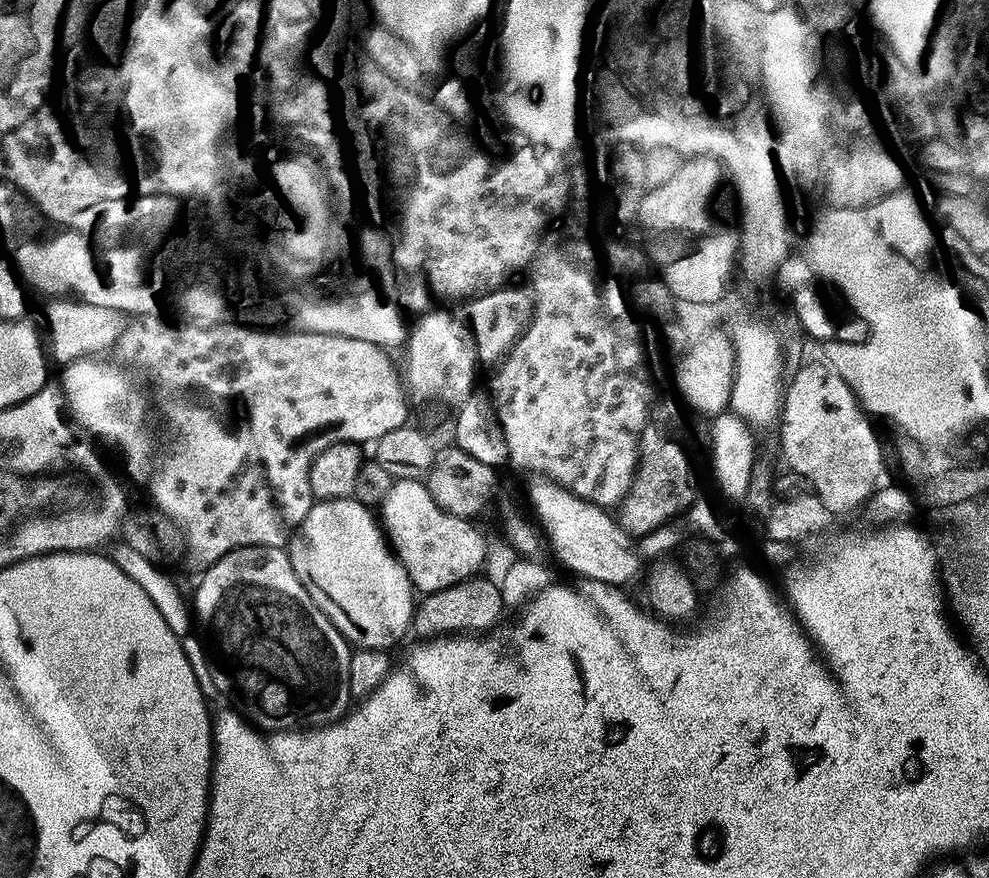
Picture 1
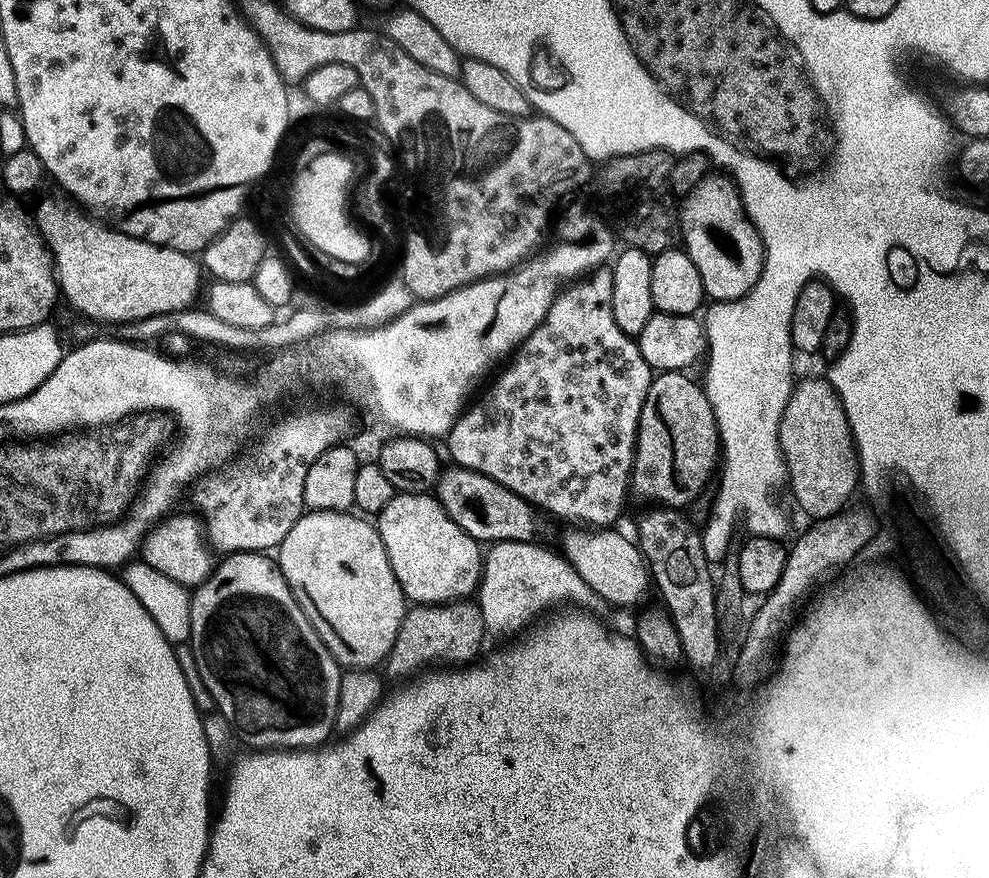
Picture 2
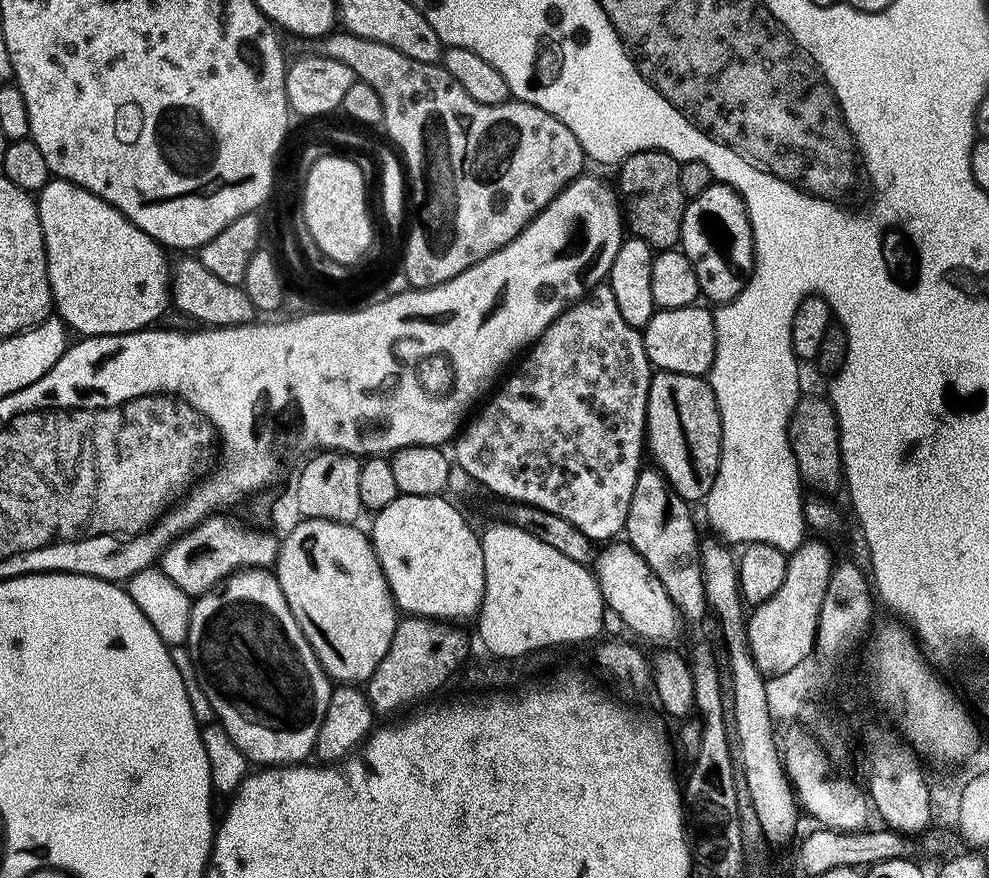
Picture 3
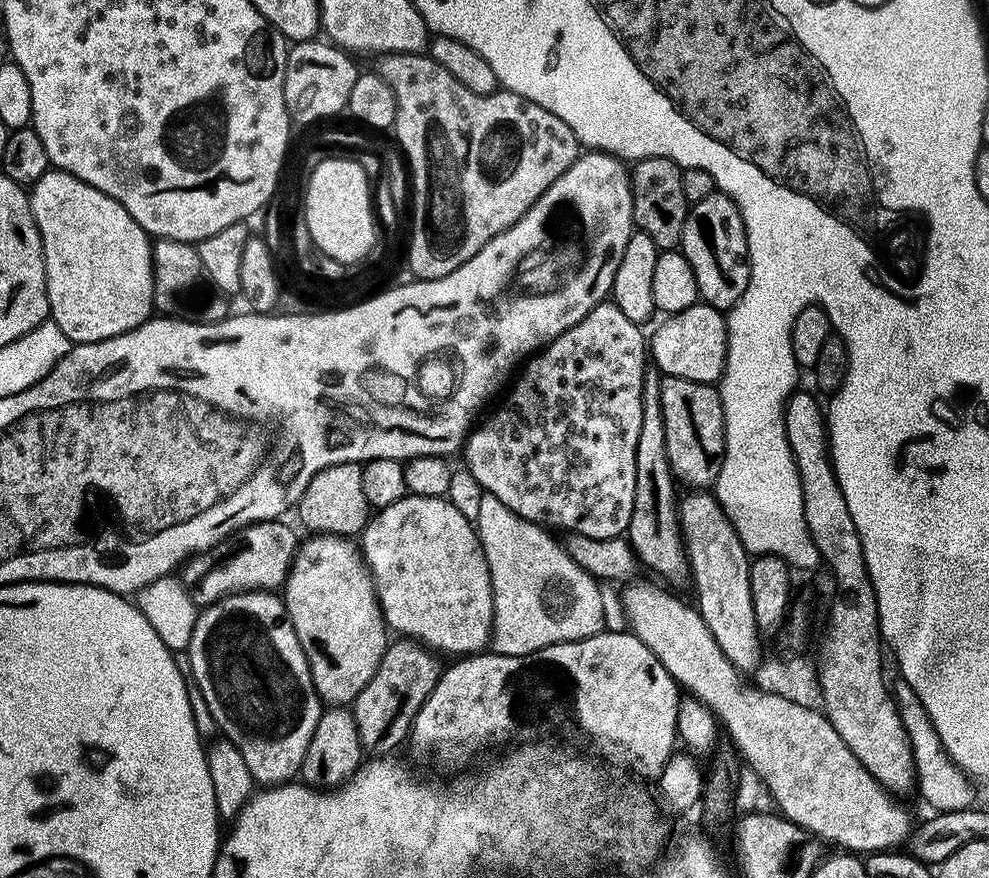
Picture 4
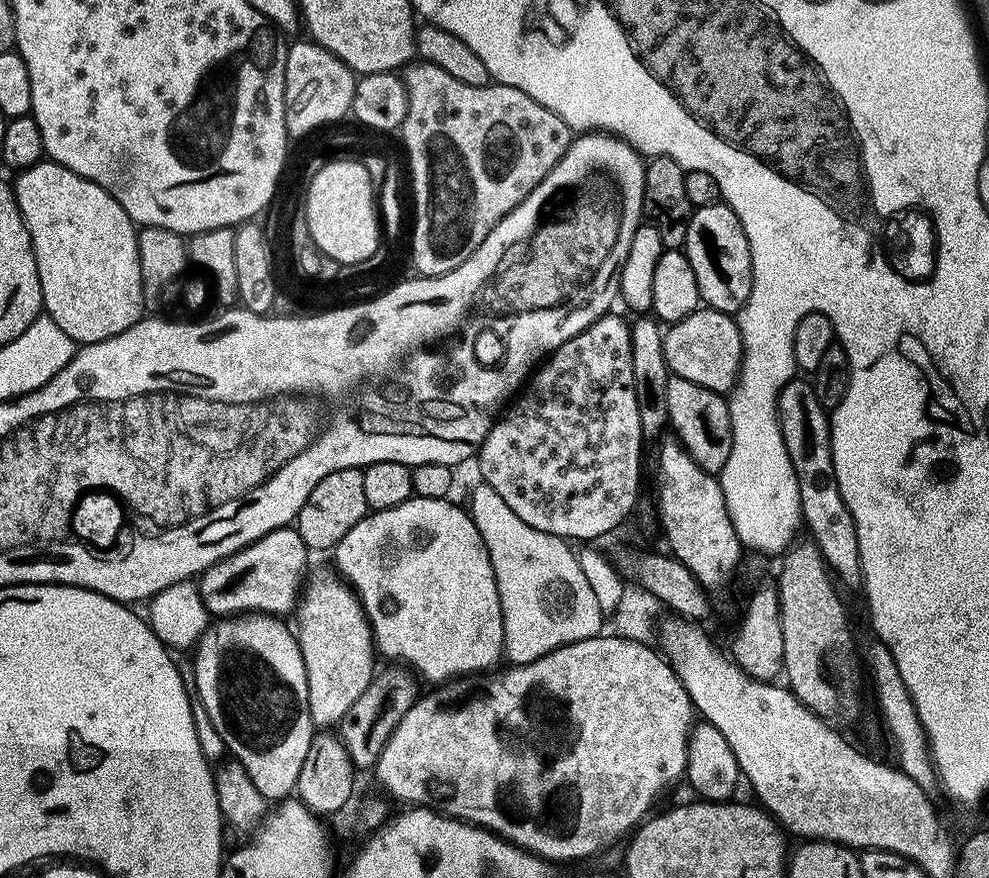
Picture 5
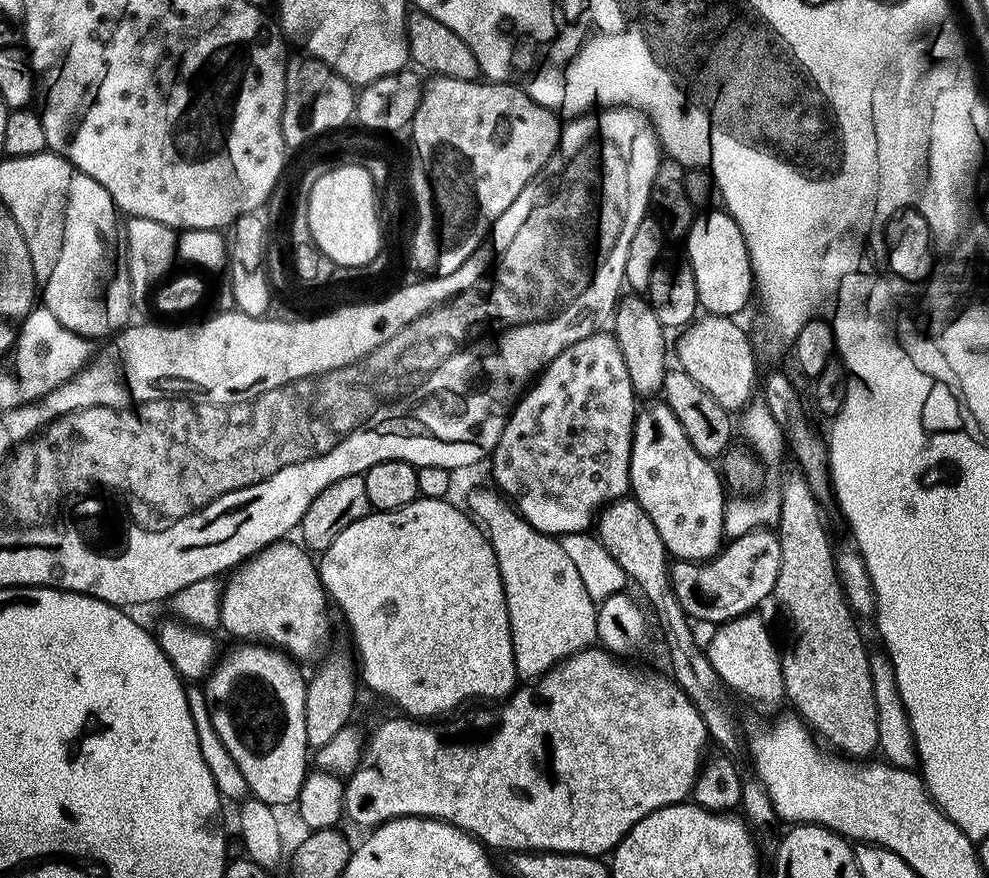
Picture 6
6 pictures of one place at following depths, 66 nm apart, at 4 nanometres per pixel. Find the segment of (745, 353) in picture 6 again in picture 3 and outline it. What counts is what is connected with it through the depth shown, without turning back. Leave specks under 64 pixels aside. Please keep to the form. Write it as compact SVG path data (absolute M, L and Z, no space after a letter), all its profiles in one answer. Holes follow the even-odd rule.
M694 303L681 308L662 308L650 318L650 322L642 331L648 361L652 364L653 369L702 377L707 377L711 373L712 363L716 357L716 317L711 307L708 307L709 309L700 307L699 303Z

